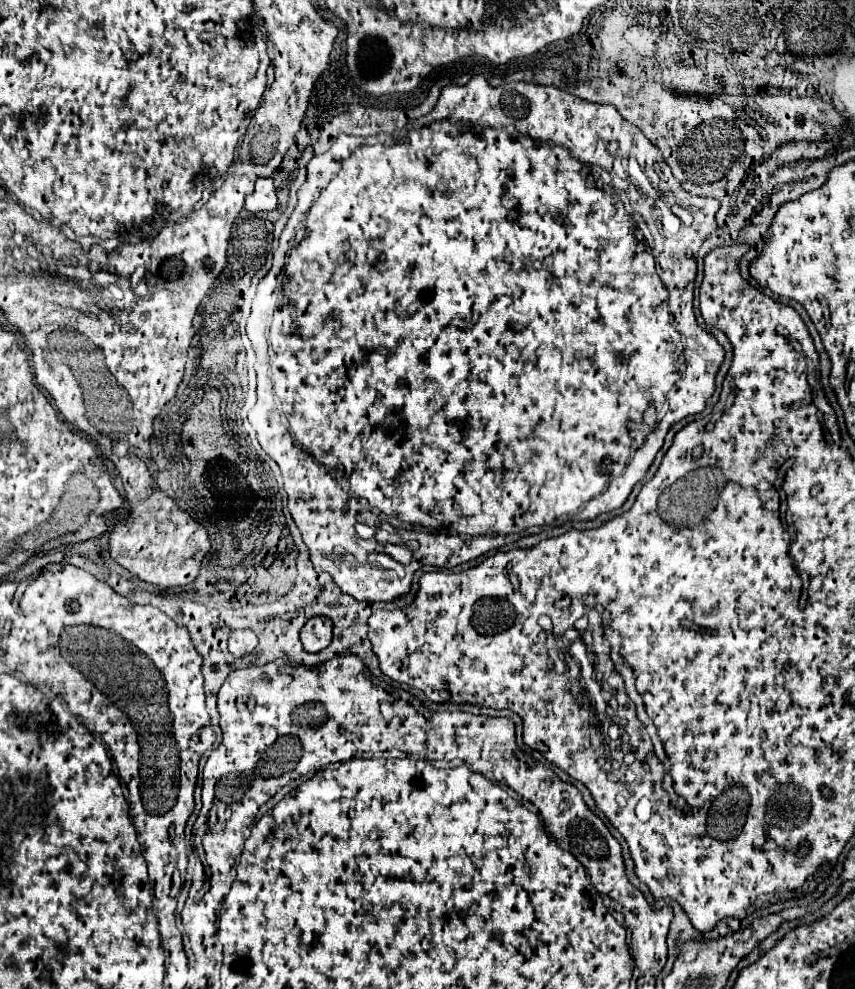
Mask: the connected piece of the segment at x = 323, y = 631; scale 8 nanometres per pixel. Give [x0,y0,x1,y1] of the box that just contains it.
[300,617,332,653]

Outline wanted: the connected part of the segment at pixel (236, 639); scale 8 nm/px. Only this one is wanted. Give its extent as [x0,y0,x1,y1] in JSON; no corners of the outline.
[228,631,258,657]

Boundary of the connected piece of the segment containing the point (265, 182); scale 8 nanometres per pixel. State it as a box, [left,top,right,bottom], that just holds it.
[246,177,276,213]

